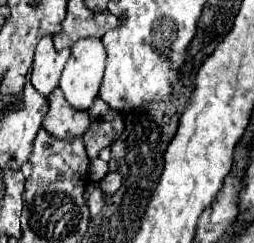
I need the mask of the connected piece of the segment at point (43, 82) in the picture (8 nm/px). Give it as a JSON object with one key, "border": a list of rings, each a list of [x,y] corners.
{"border":[[[52,35],[40,39],[32,63],[32,75],[30,75],[30,83],[34,85],[34,89],[38,89],[38,93],[50,97],[50,93],[60,83],[60,75],[68,57],[70,57],[70,49],[56,51],[52,47]]]}

